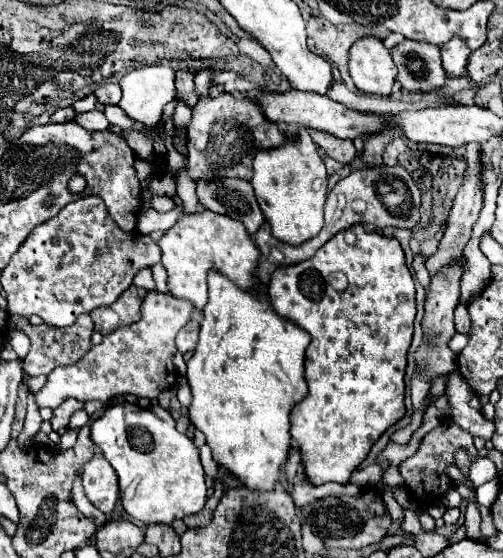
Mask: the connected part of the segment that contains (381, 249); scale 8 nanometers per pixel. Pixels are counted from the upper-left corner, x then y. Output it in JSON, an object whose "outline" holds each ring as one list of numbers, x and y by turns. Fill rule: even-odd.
{"outline":[[353,226,351,232,355,234,353,244,347,244,345,232,339,232,325,242,313,258,293,266,279,266,267,288,275,314,295,322,311,334,305,360,309,394,291,412,291,436,299,446,301,466,313,486,325,482,347,484,353,470,367,458,377,438,405,414,403,376,413,336,415,284,405,266,405,254,395,238,367,232,363,226],[337,270,345,272,349,280,345,292,335,292,327,282,329,272]]}

